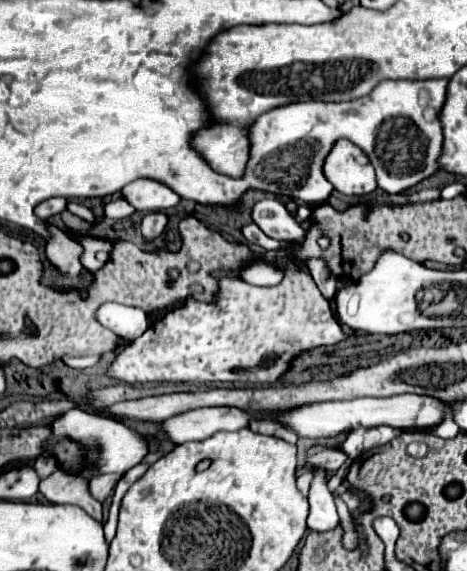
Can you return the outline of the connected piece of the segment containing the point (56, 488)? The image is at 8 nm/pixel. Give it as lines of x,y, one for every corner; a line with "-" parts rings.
56,470
48,478
40,480
40,492
54,504
76,504
84,508
92,518
102,522
102,504
90,494
88,480
64,470

